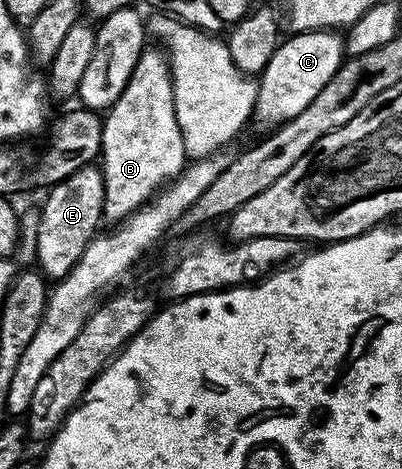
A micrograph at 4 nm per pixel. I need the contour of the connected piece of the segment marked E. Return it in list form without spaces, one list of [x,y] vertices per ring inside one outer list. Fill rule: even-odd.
[[[96,164],[84,165],[79,171],[67,175],[58,185],[52,186],[48,190],[45,202],[41,205],[41,218],[37,221],[37,261],[40,272],[44,273],[46,278],[60,279],[66,277],[79,263],[83,251],[87,251],[87,243],[96,237],[103,225],[103,203],[105,202],[105,184],[100,168]]]

